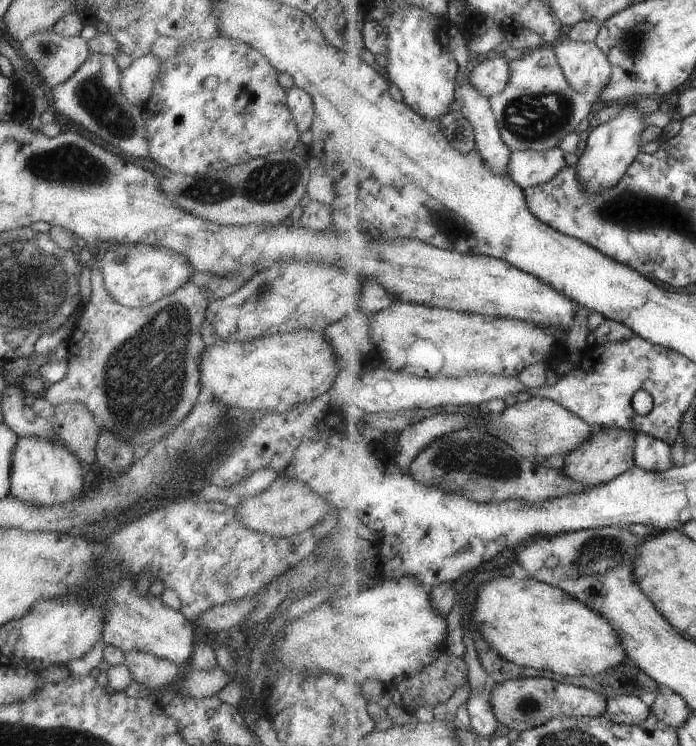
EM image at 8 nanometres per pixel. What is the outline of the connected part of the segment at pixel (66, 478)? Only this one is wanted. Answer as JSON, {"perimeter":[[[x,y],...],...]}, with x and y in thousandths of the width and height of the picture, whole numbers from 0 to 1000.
{"perimeter":[[[50,584],[27,586],[16,613],[13,664],[59,681],[91,678],[119,662],[121,638],[119,622],[89,594]]]}

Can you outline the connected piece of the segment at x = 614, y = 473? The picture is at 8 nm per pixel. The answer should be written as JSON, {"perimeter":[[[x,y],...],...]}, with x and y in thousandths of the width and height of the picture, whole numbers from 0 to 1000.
{"perimeter":[[[866,572],[866,579],[861,579],[843,595],[823,603],[810,614],[809,635],[823,641],[823,645],[848,654],[875,647],[915,623],[912,595],[909,579],[878,576],[878,574]]]}

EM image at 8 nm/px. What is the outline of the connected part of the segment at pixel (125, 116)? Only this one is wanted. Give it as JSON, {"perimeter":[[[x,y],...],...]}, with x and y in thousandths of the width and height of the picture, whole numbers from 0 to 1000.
{"perimeter":[[[129,71],[102,105],[73,118],[75,143],[91,158],[114,166],[116,172],[170,198],[180,208],[214,212],[208,185],[211,153],[205,153],[203,141],[191,142],[177,131],[171,121],[171,105],[174,99],[162,76]]]}

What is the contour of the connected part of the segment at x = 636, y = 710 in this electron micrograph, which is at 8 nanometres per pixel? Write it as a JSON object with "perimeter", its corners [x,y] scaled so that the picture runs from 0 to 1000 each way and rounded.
{"perimeter":[[[892,932],[874,938],[871,961],[879,968],[918,972],[935,958],[935,949],[914,932]]]}

